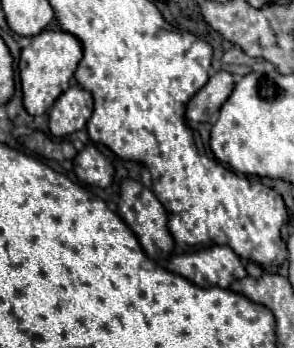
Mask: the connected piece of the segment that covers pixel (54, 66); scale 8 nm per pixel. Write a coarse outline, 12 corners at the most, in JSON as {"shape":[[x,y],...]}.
{"shape":[[44,29],[22,49],[22,103],[42,115],[82,59],[80,41]]}

